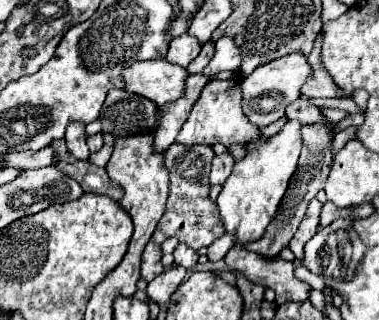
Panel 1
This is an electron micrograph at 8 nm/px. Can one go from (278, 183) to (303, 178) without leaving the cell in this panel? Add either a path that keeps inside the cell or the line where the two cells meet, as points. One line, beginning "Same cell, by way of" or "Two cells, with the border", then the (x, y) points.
Two cells, with the border (271, 222), (273, 222), (274, 217), (277, 215), (282, 199), (285, 198), (290, 179), (293, 179), (294, 173), (297, 171), (302, 139)

